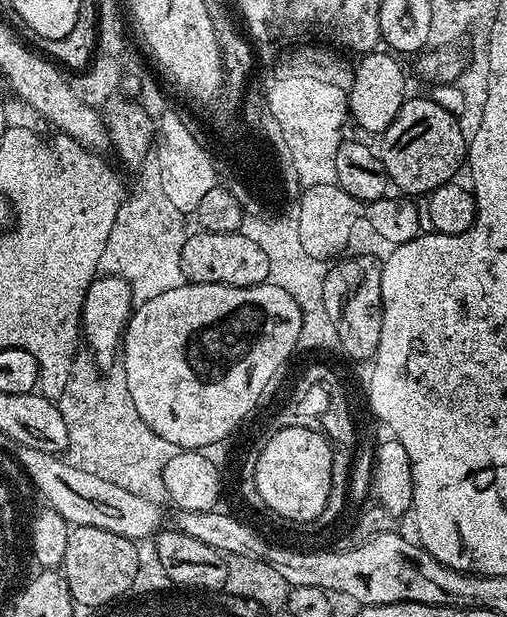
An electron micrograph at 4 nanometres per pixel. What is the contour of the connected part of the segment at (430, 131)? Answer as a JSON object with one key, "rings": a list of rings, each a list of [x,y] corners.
{"rings":[[[408,97],[378,144],[382,169],[391,186],[408,197],[424,197],[442,184],[453,182],[468,157],[468,137],[461,126],[463,124],[456,115],[429,97]]]}

